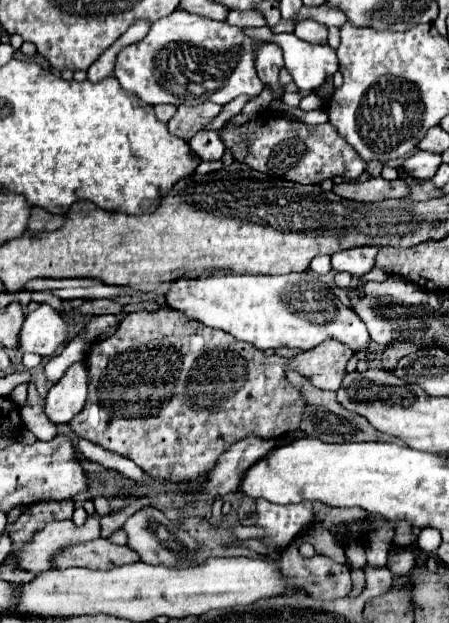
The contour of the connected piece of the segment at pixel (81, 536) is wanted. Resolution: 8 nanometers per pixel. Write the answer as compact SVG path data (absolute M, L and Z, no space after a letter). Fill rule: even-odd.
M89 516L89 520L79 528L71 520L63 522L51 522L41 532L35 534L33 542L25 544L17 564L25 568L27 572L39 574L45 570L55 568L51 560L55 558L55 552L67 548L69 544L79 544L99 538L99 516Z

